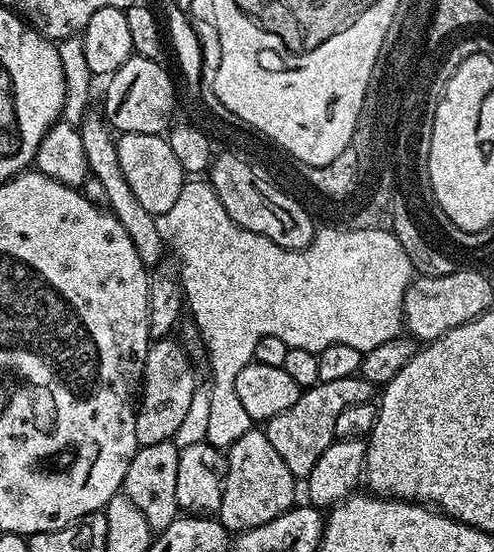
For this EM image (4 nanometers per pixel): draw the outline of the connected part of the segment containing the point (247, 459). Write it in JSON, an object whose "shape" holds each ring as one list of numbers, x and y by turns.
{"shape":[[252,428,233,445,226,447,227,475,223,478,223,495,217,511,217,521,228,532,252,530,261,524,269,524,277,516,296,505,297,479,289,472,285,460,277,456,273,444,269,444,262,429]]}

